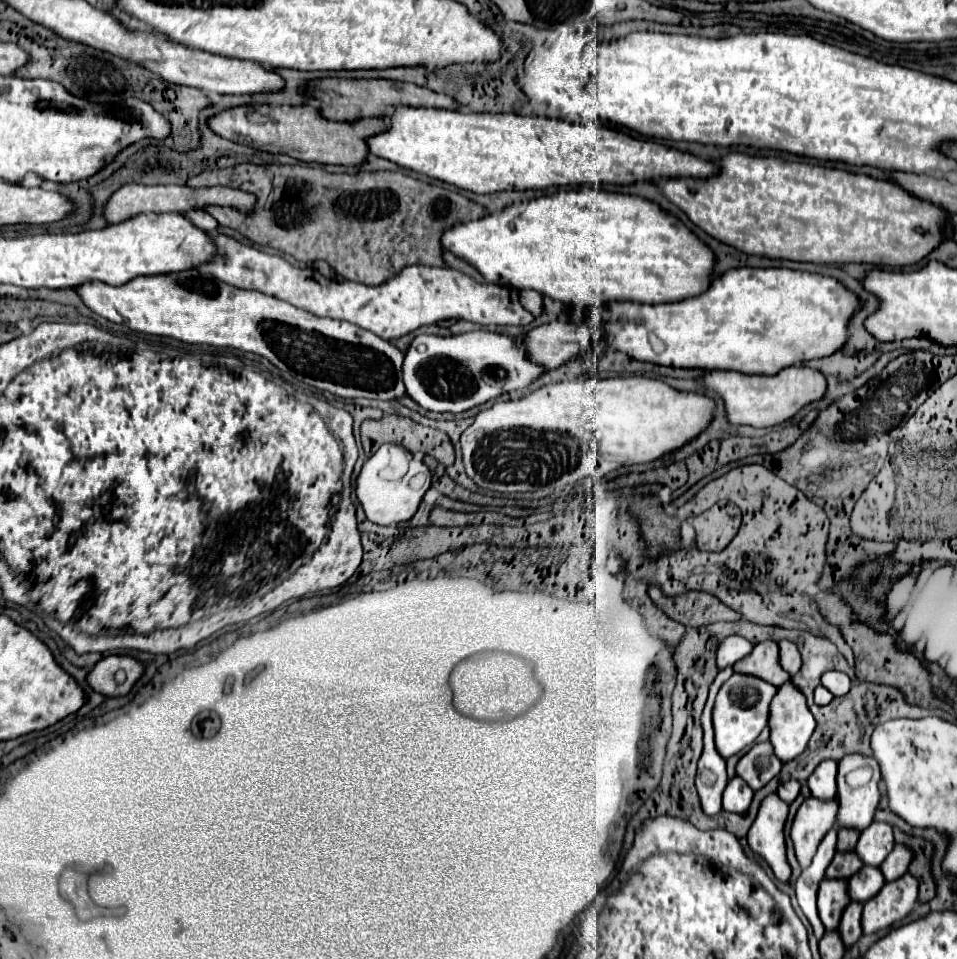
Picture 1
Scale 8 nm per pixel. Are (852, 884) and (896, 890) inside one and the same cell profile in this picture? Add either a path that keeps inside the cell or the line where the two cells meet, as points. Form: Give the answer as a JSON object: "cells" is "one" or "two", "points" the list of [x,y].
{"cells":"two","points":[[863,904],[869,901],[869,899],[875,897],[875,895],[877,895],[877,893],[881,891],[883,885],[885,885],[886,882]]}

